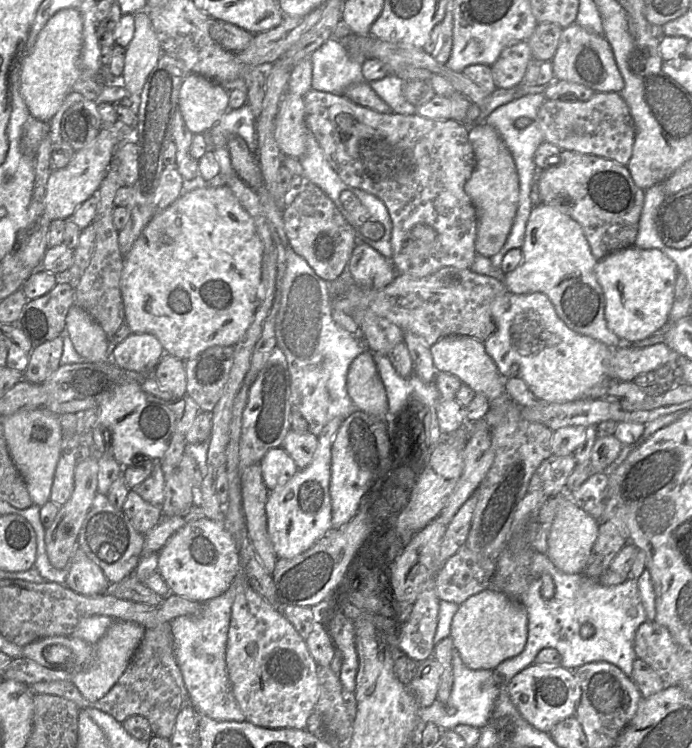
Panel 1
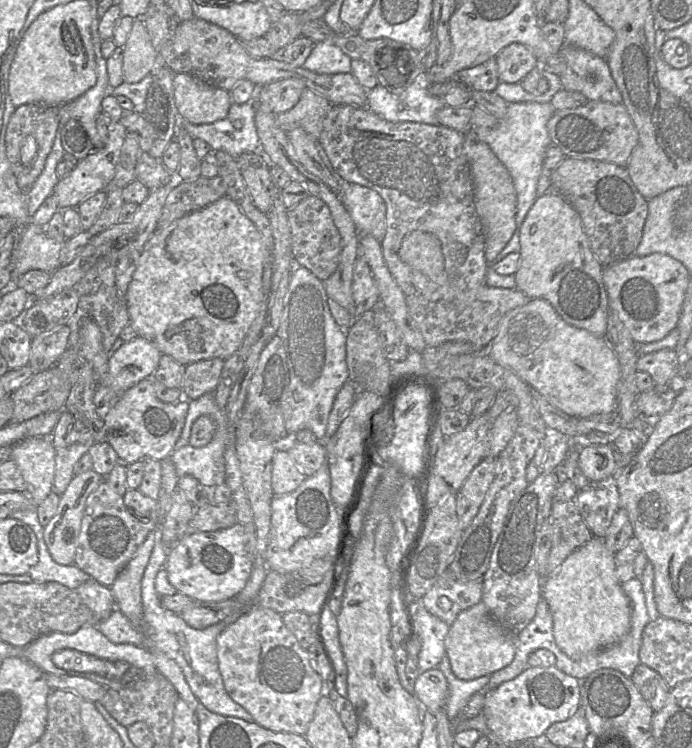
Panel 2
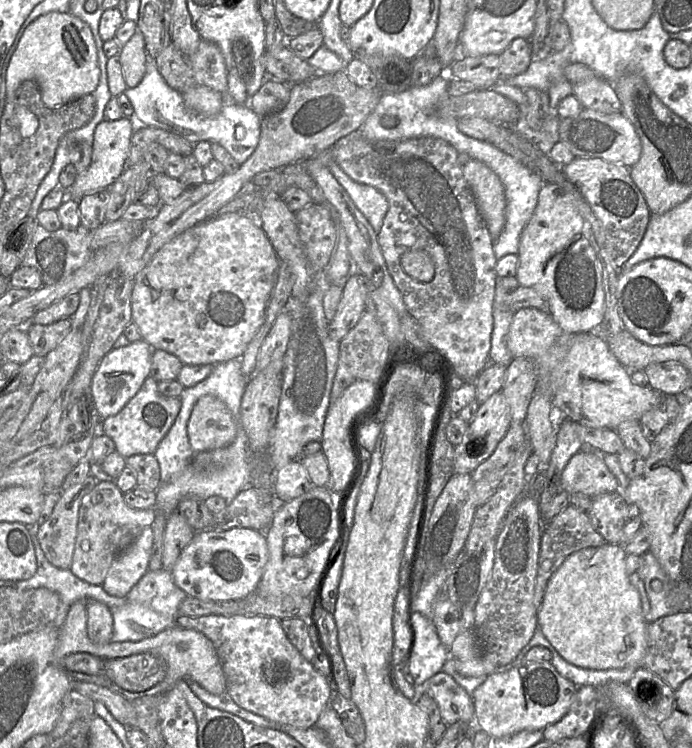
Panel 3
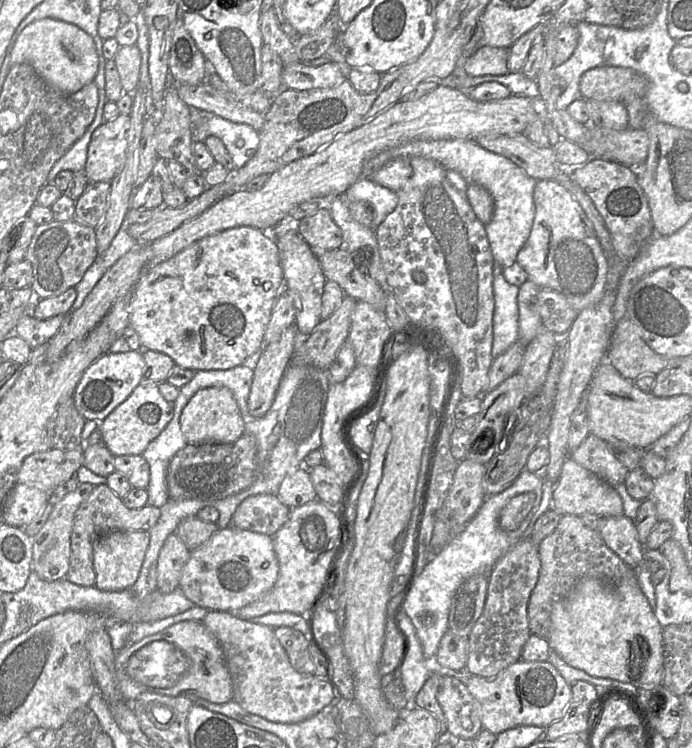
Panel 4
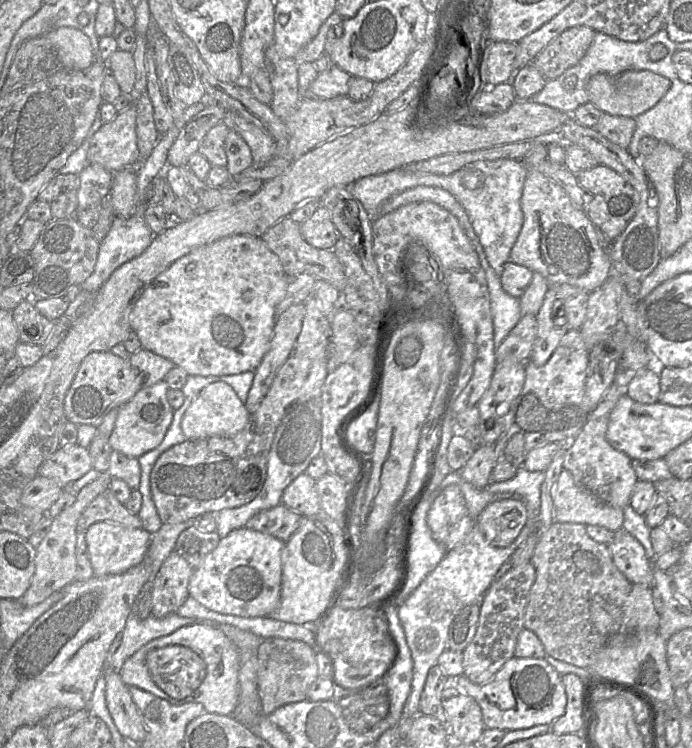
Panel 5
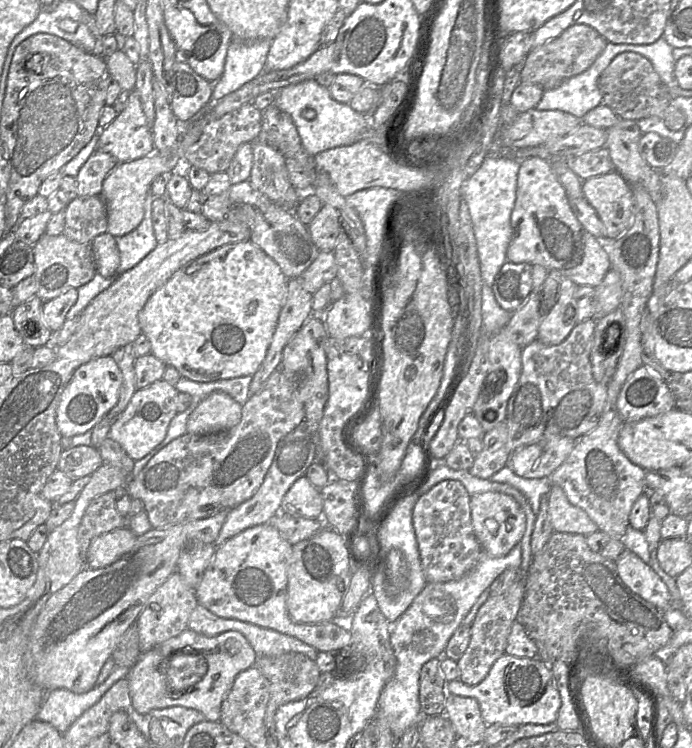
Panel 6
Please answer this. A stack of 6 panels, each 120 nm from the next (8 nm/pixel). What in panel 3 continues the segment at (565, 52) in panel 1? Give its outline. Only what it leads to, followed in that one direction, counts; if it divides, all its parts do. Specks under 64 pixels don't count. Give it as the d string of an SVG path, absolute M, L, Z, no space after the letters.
M602 77L573 84L573 94L584 108L605 114L621 112L621 102L614 86Z

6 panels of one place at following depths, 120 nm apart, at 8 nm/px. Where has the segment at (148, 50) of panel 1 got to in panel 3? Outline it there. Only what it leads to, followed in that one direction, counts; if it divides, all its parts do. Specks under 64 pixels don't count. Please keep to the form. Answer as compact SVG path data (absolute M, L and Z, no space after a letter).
M137 30L123 46L119 57L127 88L136 87L146 72L146 47L141 31Z

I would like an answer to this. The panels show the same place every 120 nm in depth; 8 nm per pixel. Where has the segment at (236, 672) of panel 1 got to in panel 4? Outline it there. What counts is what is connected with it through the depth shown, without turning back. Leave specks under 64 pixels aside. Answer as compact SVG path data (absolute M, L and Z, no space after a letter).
M208 611L202 623L220 643L232 679L233 700L249 713L294 724L329 709L335 700L335 686L329 678L302 674L292 667L274 628L221 611Z

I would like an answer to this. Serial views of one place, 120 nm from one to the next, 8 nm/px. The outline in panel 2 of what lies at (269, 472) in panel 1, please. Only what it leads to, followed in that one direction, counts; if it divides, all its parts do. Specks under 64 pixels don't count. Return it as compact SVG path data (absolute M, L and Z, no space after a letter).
M278 446L272 460L271 486L274 496L286 495L296 490L306 476L291 458L284 446Z

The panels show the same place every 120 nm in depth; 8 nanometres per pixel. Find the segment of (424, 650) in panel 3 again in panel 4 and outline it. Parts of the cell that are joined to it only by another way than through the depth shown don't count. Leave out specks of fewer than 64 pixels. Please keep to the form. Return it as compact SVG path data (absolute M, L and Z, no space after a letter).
M400 608L396 615L397 625L405 636L407 641L407 651L404 656L404 659L400 665L401 678L404 686L404 695L407 700L407 705L415 705L415 698L420 689L422 688L425 681L431 676L433 672L440 671L441 669L449 669L449 668L441 668L437 661L436 657L431 657L426 659L423 655L423 649L421 643L417 637L414 625L409 618L409 616Z

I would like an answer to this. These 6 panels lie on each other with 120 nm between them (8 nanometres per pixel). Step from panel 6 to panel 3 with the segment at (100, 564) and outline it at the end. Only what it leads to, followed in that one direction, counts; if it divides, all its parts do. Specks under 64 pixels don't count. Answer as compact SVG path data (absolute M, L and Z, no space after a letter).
M147 527L113 561L101 585L106 593L119 598L129 593L148 571L152 544L153 530Z

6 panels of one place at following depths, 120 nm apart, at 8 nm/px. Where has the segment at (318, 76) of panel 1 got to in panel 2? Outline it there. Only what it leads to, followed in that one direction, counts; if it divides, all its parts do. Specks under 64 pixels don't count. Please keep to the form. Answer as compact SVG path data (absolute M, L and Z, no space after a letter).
M325 41L315 44L303 67L319 74L350 73L352 59L339 47Z

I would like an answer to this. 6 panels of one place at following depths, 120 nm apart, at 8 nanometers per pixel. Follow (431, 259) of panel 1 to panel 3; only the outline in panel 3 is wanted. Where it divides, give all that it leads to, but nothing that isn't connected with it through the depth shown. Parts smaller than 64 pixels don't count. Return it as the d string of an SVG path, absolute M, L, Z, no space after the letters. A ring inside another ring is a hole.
M356 130L337 140L332 146L332 153L334 161L354 181L373 186L386 197L388 209L377 238L386 267L402 296L406 312L419 324L430 346L450 362L457 379L455 383L474 382L480 372L491 363L489 351L497 259L488 228L464 178L459 152L440 138L369 141L360 130ZM416 249L426 251L434 263L435 274L428 283L416 281L402 268L401 256Z

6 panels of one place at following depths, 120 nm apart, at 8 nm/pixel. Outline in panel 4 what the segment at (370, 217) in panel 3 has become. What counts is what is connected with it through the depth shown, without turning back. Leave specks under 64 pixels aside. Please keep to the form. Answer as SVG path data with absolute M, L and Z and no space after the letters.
M360 178L344 194L346 200L354 200L368 205L373 212L373 223L379 226L394 211L398 203L397 194L391 189Z

